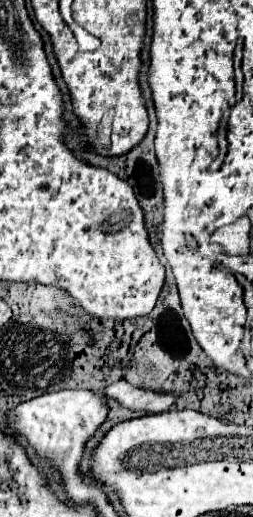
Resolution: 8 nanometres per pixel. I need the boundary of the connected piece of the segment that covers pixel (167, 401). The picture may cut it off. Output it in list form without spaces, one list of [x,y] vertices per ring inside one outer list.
[[[124,379],[108,385],[104,395],[110,399],[116,399],[126,409],[144,411],[144,413],[162,413],[162,411],[170,409],[178,397],[176,393],[168,393],[168,391],[140,389],[140,387],[130,385]]]

